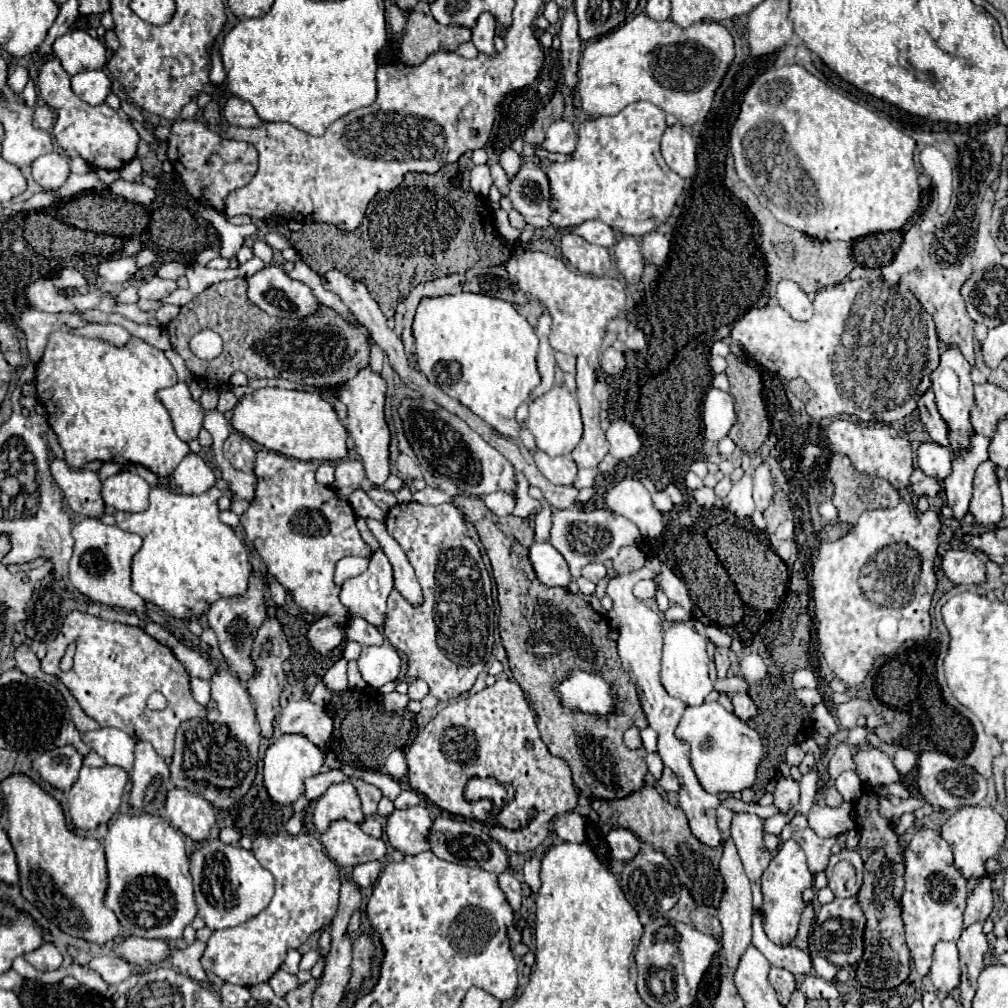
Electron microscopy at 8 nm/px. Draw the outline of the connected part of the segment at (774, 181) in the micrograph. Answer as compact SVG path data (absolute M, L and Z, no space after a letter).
M786 65L780 69L765 71L750 85L750 89L744 95L740 115L730 131L730 149L734 155L738 177L754 191L754 195L760 199L760 203L772 211L772 215L786 223L792 229L798 229L810 237L818 239L840 239L840 241L856 241L870 233L882 233L882 231L894 231L900 229L912 213L920 205L920 185L918 185L918 171L914 167L914 139L908 137L898 123L894 123L884 112L878 111L863 100L858 100L850 95L842 93L827 85L821 79L810 75L802 65Z

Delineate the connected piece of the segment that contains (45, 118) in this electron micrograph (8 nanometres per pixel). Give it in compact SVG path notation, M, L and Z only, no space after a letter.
M48 105L36 107L36 113L34 113L34 125L36 127L50 131L54 127L54 121L56 121L56 115L54 115L54 111Z

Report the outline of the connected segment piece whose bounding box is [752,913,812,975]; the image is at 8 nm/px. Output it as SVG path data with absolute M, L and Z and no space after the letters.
M754 913L752 917L752 929L754 929L754 935L752 935L752 945L756 949L762 951L762 955L774 965L774 967L782 967L782 969L788 969L790 973L794 975L808 975L812 971L812 961L810 961L810 955L804 953L802 949L794 949L794 947L780 947L780 945L774 945L766 933L764 933L764 927L762 927L762 917L760 913Z

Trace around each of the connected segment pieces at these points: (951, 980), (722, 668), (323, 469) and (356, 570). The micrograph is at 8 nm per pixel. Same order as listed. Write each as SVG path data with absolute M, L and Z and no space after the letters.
M938 943L930 969L930 979L942 995L950 995L960 985L960 963L956 943Z
M716 647L714 651L714 663L716 663L716 669L718 669L718 677L724 677L728 667L730 667L730 661L728 661L728 647Z
M322 463L320 469L316 471L316 479L326 485L326 487L332 487L334 483L334 465L332 463Z
M346 557L340 559L336 565L336 583L342 585L346 579L356 577L368 569L368 559L366 557Z

